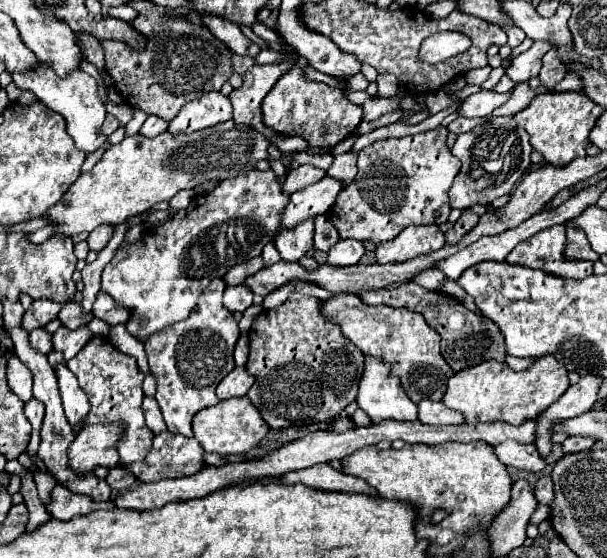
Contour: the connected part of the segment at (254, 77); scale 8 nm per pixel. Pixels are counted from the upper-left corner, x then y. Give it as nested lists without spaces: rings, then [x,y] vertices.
[[[285,58],[265,66],[251,66],[243,76],[243,86],[233,90],[229,100],[233,104],[233,120],[237,124],[247,124],[265,136],[277,136],[277,132],[265,128],[261,120],[261,102],[273,84],[293,68],[293,58]]]

